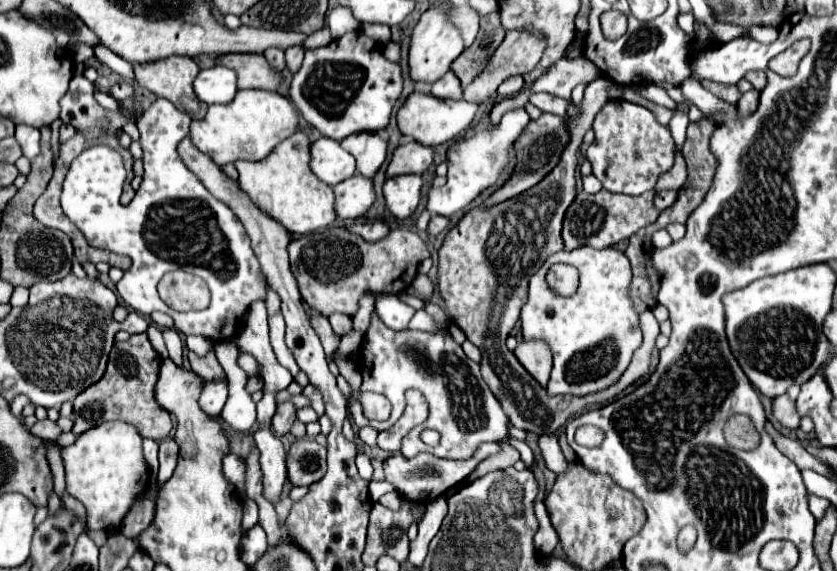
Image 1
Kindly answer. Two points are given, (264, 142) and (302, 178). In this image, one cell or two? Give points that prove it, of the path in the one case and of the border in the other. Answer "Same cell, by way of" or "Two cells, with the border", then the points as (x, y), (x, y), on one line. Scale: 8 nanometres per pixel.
Two cells, with the border (234, 164), (238, 160), (261, 161), (261, 159), (268, 157), (269, 153), (272, 153), (278, 144), (281, 144), (281, 141), (292, 136), (300, 128)

